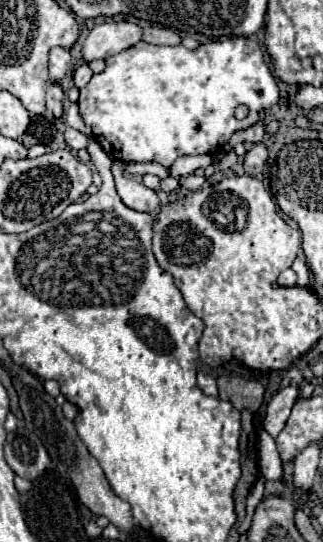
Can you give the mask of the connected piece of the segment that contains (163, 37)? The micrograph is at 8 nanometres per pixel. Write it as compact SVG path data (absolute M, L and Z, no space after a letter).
M161 25L145 27L143 41L151 43L151 45L181 45L181 37L175 31L161 27Z

